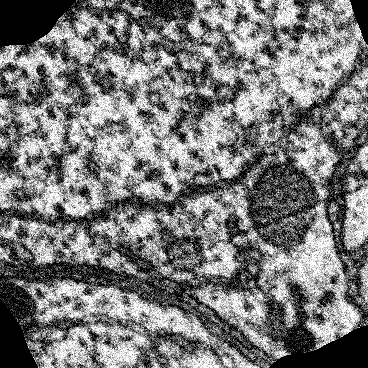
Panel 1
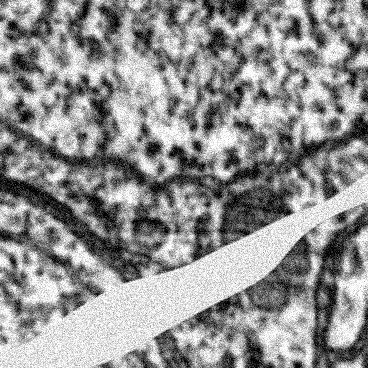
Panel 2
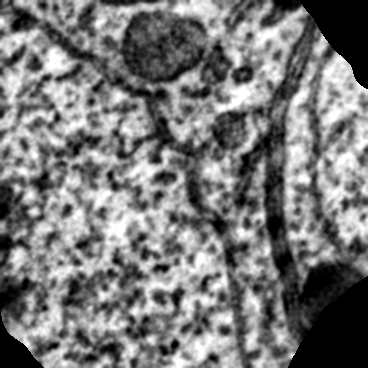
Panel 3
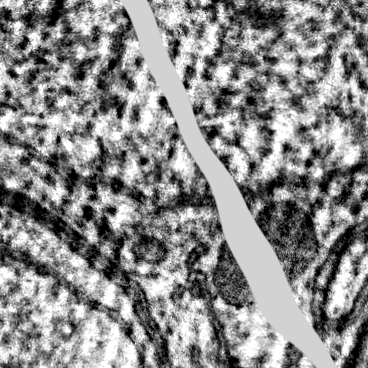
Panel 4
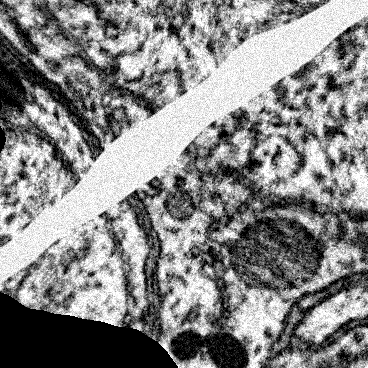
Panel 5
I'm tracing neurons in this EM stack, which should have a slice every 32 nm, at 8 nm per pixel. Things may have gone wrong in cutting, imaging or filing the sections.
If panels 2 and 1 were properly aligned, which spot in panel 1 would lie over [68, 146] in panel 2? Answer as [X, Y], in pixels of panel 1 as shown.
[74, 206]

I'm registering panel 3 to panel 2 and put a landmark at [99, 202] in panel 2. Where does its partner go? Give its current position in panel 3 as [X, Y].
[240, 187]

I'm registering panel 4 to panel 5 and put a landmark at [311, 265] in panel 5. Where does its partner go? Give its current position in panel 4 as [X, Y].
[309, 239]

